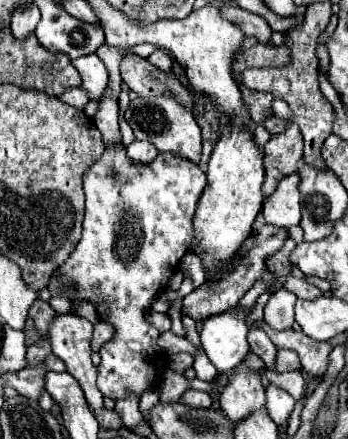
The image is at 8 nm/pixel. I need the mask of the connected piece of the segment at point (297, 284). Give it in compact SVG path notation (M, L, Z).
M288 276L288 278L286 278L284 288L286 288L286 290L292 290L298 298L304 298L304 300L314 300L314 298L322 296L322 292L320 292L314 284L310 284L310 282L306 282L306 280L298 280L298 278L294 278L294 276Z

